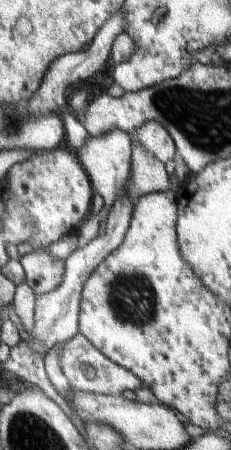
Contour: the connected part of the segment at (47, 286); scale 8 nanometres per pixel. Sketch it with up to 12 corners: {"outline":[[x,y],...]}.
{"outline":[[45,250],[20,258],[35,296],[57,289],[65,261]]}

